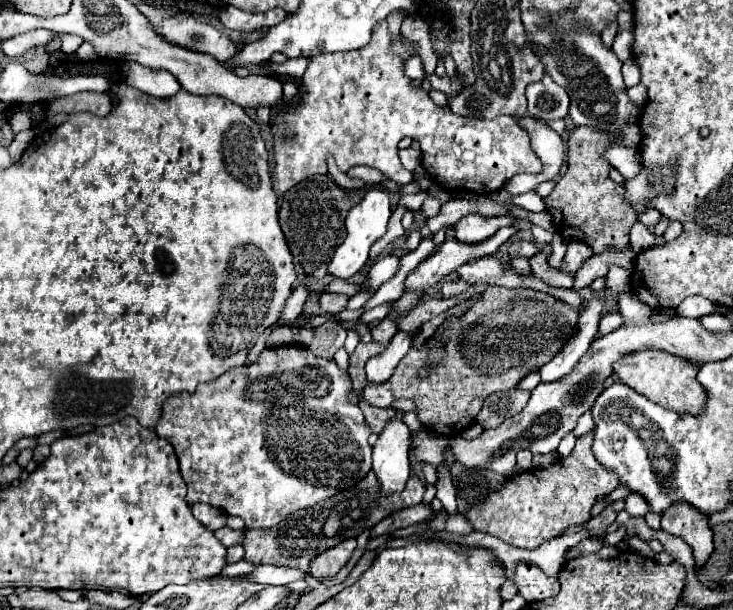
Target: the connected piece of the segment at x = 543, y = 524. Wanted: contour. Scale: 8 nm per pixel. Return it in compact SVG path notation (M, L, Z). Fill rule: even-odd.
M595 429L579 437L571 455L557 459L551 469L533 469L531 475L525 475L523 471L509 477L501 491L489 495L485 503L469 509L465 517L477 531L525 549L535 549L545 539L563 535L567 527L589 521L589 511L597 503L597 497L607 497L619 485L617 473L601 465L593 455L593 435Z

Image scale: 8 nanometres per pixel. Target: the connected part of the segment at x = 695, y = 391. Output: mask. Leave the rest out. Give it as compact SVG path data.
M639 351L633 355L627 355L625 359L619 359L613 365L613 373L621 379L621 383L629 385L637 393L645 395L653 403L675 411L677 415L701 415L705 411L707 403L707 391L703 385L695 379L698 367L689 363L683 357L671 355L667 351Z

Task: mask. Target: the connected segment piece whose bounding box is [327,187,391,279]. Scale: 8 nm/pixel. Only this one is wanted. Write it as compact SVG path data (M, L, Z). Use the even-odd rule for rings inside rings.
M369 189L365 193L365 197L353 205L347 213L347 219L345 219L345 227L347 227L347 237L345 241L337 247L329 267L327 267L327 273L331 277L337 277L337 279L349 279L353 277L357 271L361 271L361 267L365 265L367 261L367 255L369 255L369 249L371 245L381 239L387 231L387 221L391 217L391 203L389 203L389 195L383 191L383 189Z

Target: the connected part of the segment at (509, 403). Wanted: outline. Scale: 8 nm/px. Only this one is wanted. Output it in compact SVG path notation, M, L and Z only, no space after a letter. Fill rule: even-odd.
M509 389L509 391L491 393L485 399L475 421L487 429L493 429L499 423L503 423L505 419L517 415L525 407L527 399L529 399L529 391L523 391L523 389Z

